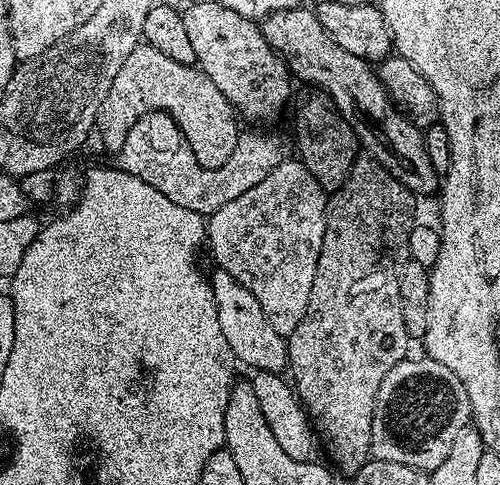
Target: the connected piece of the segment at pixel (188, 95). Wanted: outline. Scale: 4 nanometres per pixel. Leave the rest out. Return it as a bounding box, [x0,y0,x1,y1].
[95,43,238,168]

